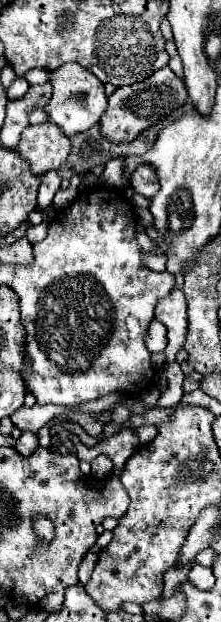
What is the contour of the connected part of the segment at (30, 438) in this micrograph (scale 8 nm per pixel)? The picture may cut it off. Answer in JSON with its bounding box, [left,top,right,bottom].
[16,431,40,457]

